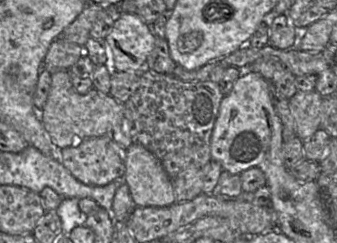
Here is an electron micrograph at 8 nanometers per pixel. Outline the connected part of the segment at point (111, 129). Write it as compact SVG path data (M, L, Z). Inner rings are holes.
M68 71L51 73L51 86L41 111L41 122L51 142L60 149L77 144L83 139L98 136L108 136L125 149L132 144L128 123L124 117L124 104L112 95L104 94L95 88L86 94L77 93Z

